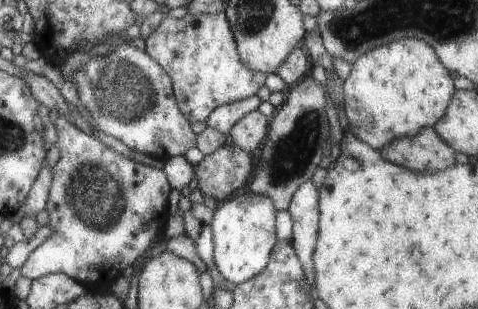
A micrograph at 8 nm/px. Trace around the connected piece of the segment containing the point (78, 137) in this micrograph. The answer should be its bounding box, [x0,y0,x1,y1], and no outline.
[19,116,207,291]

